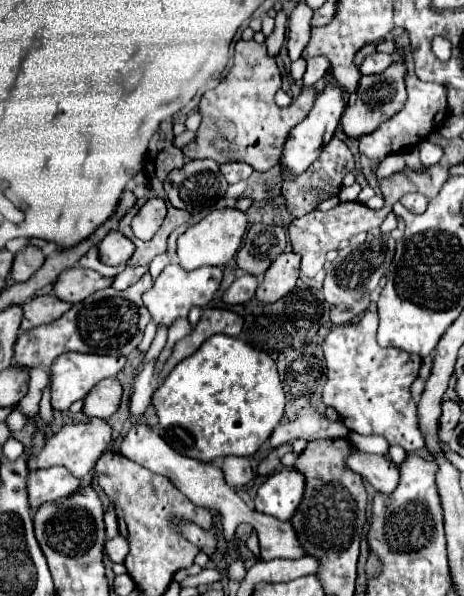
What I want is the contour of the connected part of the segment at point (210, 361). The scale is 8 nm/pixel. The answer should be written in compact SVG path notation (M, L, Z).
M212 335L196 353L180 361L170 371L166 381L154 391L152 403L160 419L156 431L164 437L164 441L180 455L204 463L212 463L214 459L228 455L254 455L262 447L262 443L272 435L274 427L284 415L284 391L274 359L268 353L254 349L248 343L228 335Z

